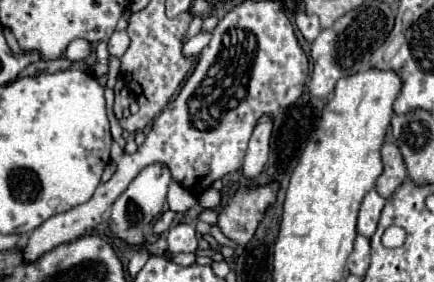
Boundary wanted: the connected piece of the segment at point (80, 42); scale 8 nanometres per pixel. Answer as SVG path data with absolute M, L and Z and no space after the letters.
M75 38L73 42L69 42L69 46L65 48L65 54L63 58L75 62L75 60L83 60L91 54L93 46L89 46L89 42L85 42L85 38Z

